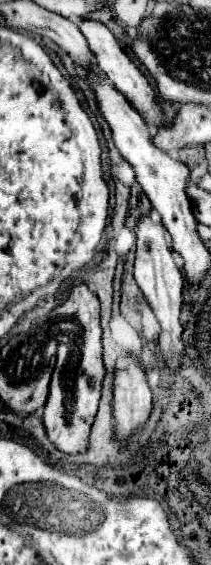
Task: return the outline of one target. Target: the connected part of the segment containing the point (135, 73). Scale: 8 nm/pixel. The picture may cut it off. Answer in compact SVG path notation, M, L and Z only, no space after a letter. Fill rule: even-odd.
M77 19L75 25L79 27L81 33L85 33L87 45L91 49L91 53L95 55L95 61L99 65L99 69L107 75L107 79L115 85L117 91L121 91L135 109L139 109L139 113L143 115L143 119L147 123L151 123L153 127L163 127L163 111L161 111L161 103L155 97L155 91L151 89L149 81L145 79L145 75L137 69L137 65L127 57L127 53L119 47L115 35L101 23L101 21L93 21L93 19Z

